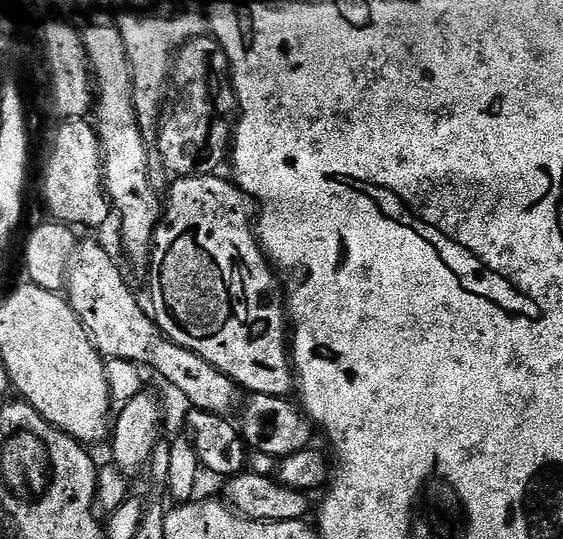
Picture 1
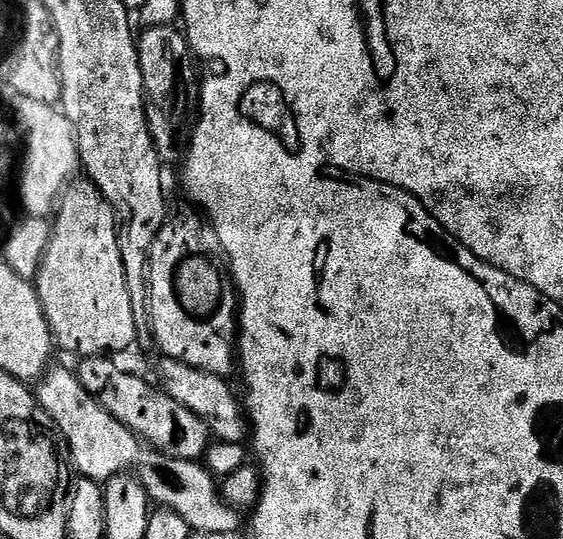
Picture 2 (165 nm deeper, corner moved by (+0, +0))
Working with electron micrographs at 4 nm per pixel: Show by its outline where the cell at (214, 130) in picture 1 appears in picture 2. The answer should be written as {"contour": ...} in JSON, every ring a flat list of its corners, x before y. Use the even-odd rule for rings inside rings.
{"contour":[[176,26,147,27,144,33,139,33,138,47,144,79,144,113,148,115,148,132,161,161,165,165,172,164,176,159,181,159,180,135,193,127,194,117,198,112,202,84,199,79,196,81,197,61,188,44,187,35]]}

